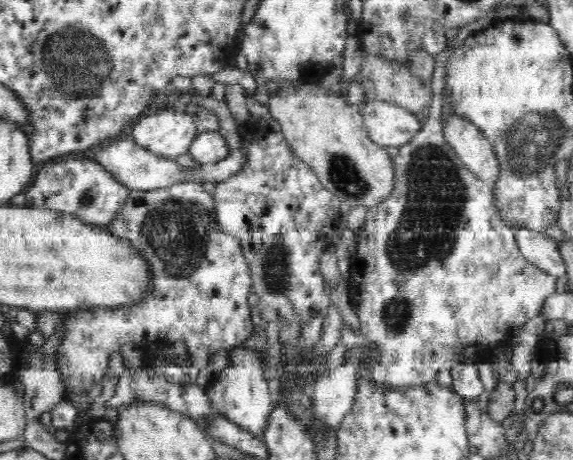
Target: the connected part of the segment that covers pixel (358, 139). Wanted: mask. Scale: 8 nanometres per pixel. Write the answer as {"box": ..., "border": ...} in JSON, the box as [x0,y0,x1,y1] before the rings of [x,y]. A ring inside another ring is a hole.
{"box":[268,87,394,210],"border":[[[325,87],[299,88],[299,90],[281,90],[279,94],[271,94],[268,102],[268,110],[273,120],[281,125],[282,133],[292,148],[292,151],[303,162],[308,163],[313,173],[320,179],[321,184],[339,199],[339,202],[347,202],[350,208],[353,206],[365,206],[368,210],[376,203],[380,203],[392,190],[394,185],[394,168],[387,153],[386,147],[375,144],[368,135],[364,125],[364,118],[359,114],[356,105],[347,104],[345,97],[335,98],[333,94],[327,94]]]}

